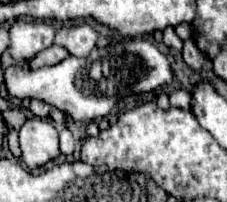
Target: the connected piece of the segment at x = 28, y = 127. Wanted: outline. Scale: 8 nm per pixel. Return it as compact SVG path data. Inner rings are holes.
M26 120L20 128L20 148L22 160L28 168L40 168L46 162L56 158L58 146L58 130L48 120Z

